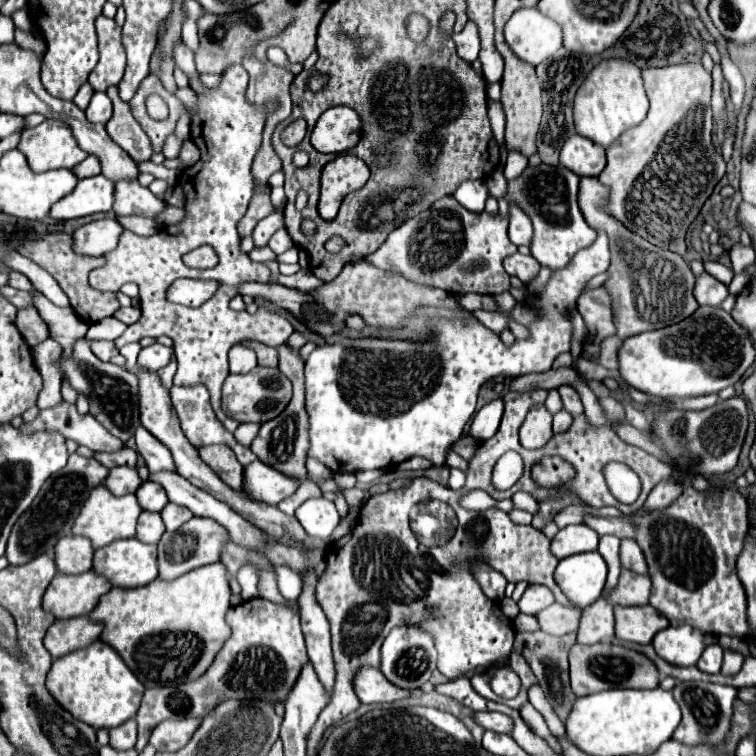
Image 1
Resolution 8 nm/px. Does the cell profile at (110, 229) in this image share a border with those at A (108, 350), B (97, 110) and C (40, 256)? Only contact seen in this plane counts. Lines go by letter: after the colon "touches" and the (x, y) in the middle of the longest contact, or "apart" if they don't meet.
A: apart
B: apart
C: touches (82, 253)

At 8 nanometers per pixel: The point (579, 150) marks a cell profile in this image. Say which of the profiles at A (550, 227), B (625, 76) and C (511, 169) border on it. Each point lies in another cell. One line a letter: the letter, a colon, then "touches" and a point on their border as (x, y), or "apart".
A: touches (570, 170)
B: touches (591, 140)
C: apart

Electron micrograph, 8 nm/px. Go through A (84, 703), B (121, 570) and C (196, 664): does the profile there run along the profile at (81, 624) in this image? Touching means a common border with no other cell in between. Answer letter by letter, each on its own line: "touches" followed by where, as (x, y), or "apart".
A: touches (76, 649)
B: apart
C: touches (97, 621)

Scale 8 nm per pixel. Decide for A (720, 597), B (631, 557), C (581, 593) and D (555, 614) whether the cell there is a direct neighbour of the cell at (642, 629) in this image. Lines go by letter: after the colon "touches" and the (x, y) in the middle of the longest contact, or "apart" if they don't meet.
A: touches (660, 612)
B: apart
C: apart
D: apart

